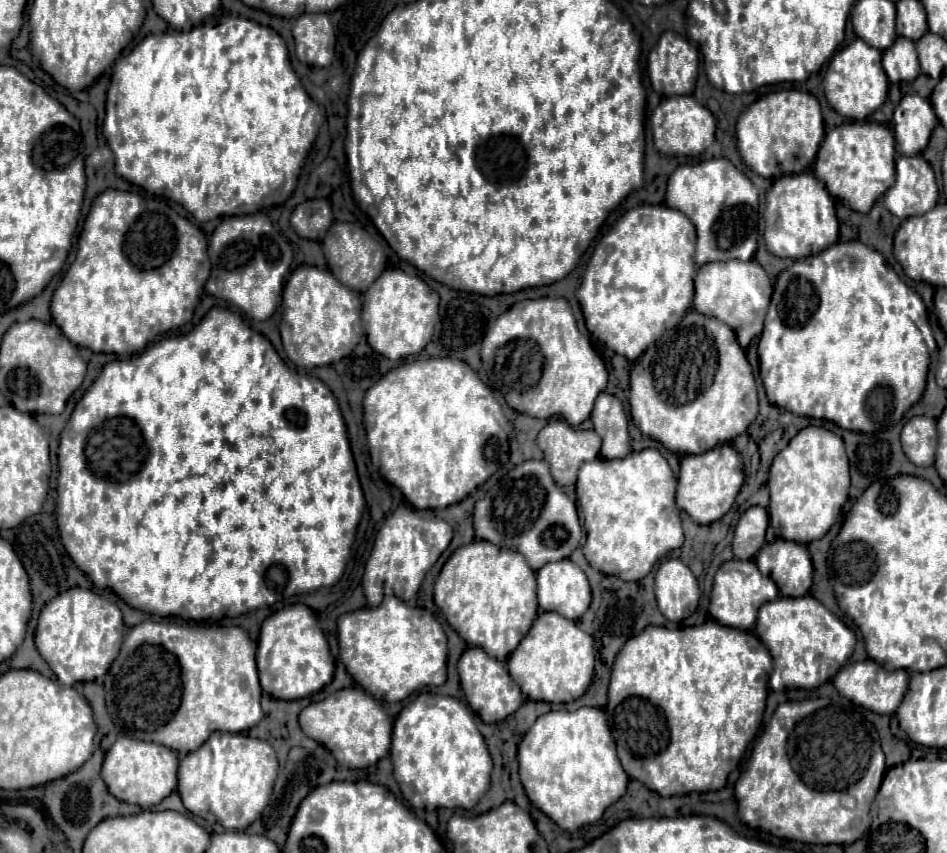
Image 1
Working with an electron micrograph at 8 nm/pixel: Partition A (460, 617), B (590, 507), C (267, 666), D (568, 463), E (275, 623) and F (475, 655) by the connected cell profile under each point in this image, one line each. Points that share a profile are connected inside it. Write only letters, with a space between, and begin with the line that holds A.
A
B
C E
D
F

